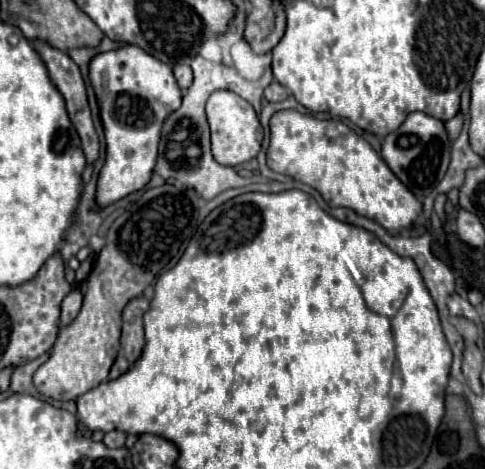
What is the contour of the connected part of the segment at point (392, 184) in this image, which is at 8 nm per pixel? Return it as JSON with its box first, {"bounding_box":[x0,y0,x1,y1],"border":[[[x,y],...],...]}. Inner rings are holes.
{"bounding_box":[267,109,423,233],"border":[[[295,109],[277,111],[271,117],[271,143],[267,165],[275,173],[289,175],[317,189],[331,207],[347,207],[383,225],[389,233],[411,227],[423,205],[387,169],[387,163],[351,127],[337,119],[315,119]]]}

